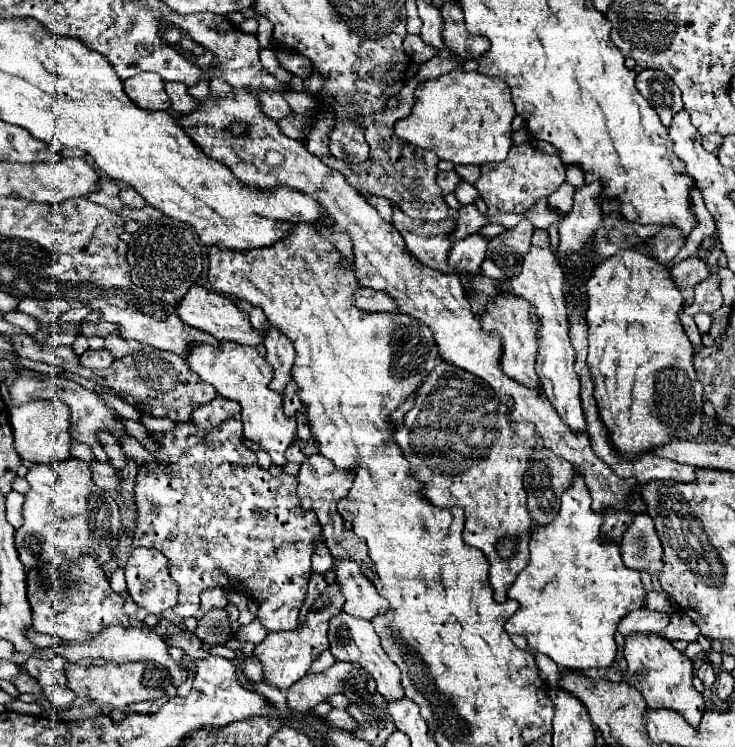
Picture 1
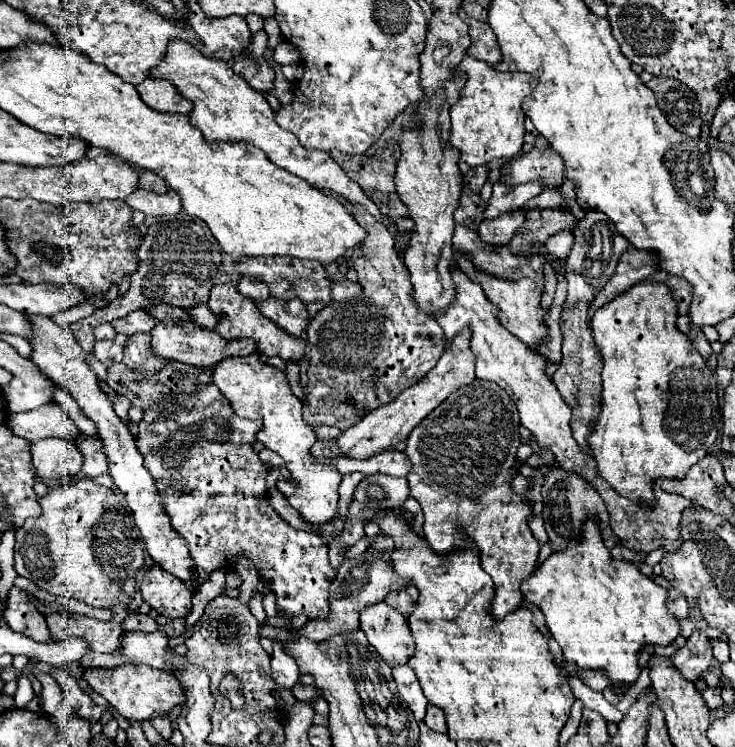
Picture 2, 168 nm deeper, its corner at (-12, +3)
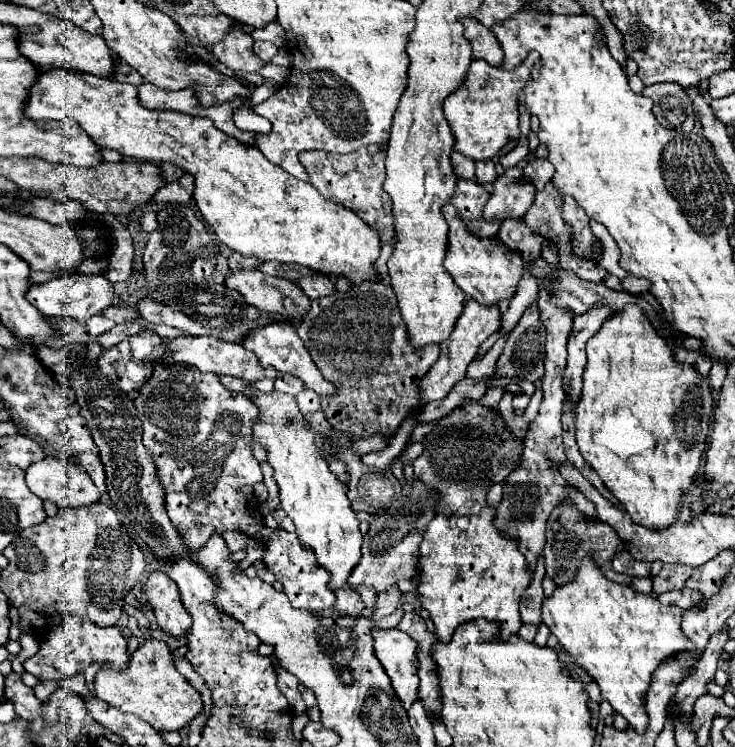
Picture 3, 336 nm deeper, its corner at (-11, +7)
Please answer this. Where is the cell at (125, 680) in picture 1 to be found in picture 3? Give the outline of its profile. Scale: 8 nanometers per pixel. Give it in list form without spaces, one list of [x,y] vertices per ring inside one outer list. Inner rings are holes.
[[[149,638],[133,652],[125,670],[99,670],[93,686],[99,700],[115,706],[121,712],[139,716],[155,730],[181,730],[203,708],[201,694],[173,666],[169,646],[155,638]]]

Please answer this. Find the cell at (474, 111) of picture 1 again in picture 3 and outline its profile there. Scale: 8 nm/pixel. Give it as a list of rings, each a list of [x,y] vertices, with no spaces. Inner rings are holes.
[[[473,60],[467,72],[467,84],[455,90],[443,103],[445,118],[455,132],[455,150],[471,160],[495,158],[511,140],[519,140],[519,104],[517,92],[527,84],[531,70],[523,62],[515,69],[501,70],[483,60]]]

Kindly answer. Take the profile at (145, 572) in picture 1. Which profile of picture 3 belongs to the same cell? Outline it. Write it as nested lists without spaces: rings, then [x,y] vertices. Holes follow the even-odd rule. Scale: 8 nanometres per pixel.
[[[153,572],[145,584],[145,596],[161,630],[183,636],[191,628],[191,614],[183,608],[177,584],[163,572]]]

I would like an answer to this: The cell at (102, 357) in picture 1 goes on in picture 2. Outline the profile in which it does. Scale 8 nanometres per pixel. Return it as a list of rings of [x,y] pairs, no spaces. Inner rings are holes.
[[[116,334],[114,340],[96,342],[96,344],[94,344],[94,354],[96,354],[96,358],[98,358],[104,366],[112,366],[112,364],[122,362],[122,348],[124,348],[126,338],[128,338],[128,336],[124,336],[124,334]]]

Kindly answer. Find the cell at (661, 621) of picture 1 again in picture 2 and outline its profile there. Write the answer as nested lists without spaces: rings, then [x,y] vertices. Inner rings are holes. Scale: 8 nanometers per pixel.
[[[674,588],[668,590],[668,610],[674,612],[678,620],[682,620],[684,616],[688,616],[688,612],[690,612],[688,602],[684,602],[684,600],[686,600],[684,594],[680,594],[678,590],[674,590]]]

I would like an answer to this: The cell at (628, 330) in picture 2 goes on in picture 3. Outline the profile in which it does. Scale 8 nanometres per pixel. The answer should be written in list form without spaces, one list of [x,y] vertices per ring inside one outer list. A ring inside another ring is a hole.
[[[627,304],[623,310],[613,312],[601,324],[599,332],[587,342],[587,366],[585,366],[585,372],[583,372],[583,392],[581,392],[581,398],[579,398],[577,406],[575,406],[575,414],[577,414],[575,416],[577,446],[579,446],[581,454],[583,454],[583,458],[597,470],[603,484],[623,504],[623,508],[631,514],[631,518],[635,522],[639,522],[641,526],[647,526],[647,528],[667,528],[667,526],[671,526],[671,522],[675,522],[677,504],[683,498],[683,490],[687,490],[687,486],[691,486],[691,482],[693,482],[693,478],[695,478],[695,474],[699,470],[701,456],[707,450],[709,432],[711,432],[711,426],[713,426],[713,406],[715,406],[715,400],[713,400],[713,392],[709,388],[707,378],[701,376],[697,372],[697,368],[677,362],[669,342],[653,328],[653,324],[645,316],[645,312],[637,304]]]

